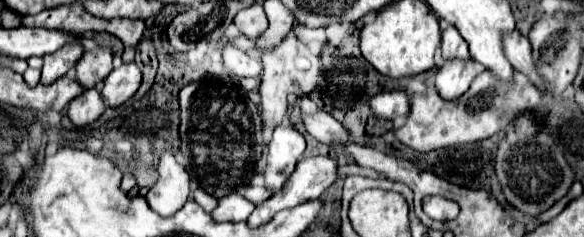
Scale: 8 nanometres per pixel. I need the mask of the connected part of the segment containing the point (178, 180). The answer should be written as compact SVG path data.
M163 152L159 160L159 180L145 194L149 206L161 216L173 216L189 198L189 174L171 152Z

